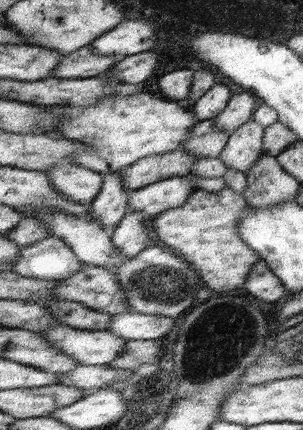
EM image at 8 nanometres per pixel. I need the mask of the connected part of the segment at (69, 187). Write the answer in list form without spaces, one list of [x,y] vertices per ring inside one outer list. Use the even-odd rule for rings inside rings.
[[[65,163],[48,170],[45,174],[51,179],[58,193],[77,204],[89,206],[98,196],[103,184],[103,176],[74,163]]]

